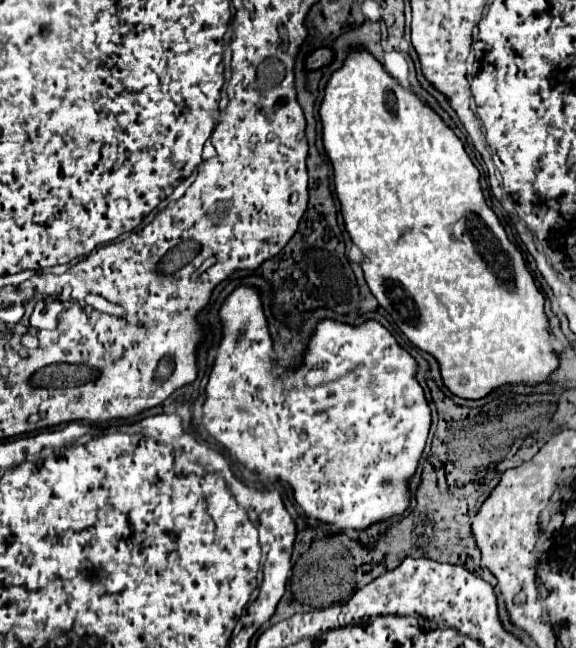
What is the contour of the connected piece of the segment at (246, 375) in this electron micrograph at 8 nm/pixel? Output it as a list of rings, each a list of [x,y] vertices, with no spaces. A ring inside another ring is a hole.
[[[239,285],[235,291],[223,301],[219,307],[219,319],[221,319],[221,339],[215,353],[215,363],[209,375],[209,383],[205,387],[205,403],[203,403],[203,419],[201,427],[223,445],[225,451],[229,451],[239,463],[243,463],[249,471],[265,477],[265,479],[277,479],[287,483],[293,489],[293,497],[297,505],[303,509],[303,513],[309,519],[319,519],[323,523],[329,523],[333,527],[341,529],[353,529],[353,531],[365,531],[375,523],[387,521],[391,517],[397,517],[405,513],[411,505],[411,491],[409,481],[413,479],[413,473],[419,467],[419,459],[423,455],[429,427],[431,427],[431,407],[425,399],[425,393],[417,381],[417,361],[395,341],[395,337],[375,319],[367,319],[357,325],[349,323],[337,323],[333,319],[319,319],[313,331],[313,337],[309,339],[311,345],[305,347],[299,367],[285,369],[281,375],[273,377],[273,339],[269,333],[269,321],[263,313],[263,301],[261,291],[253,285]]]

